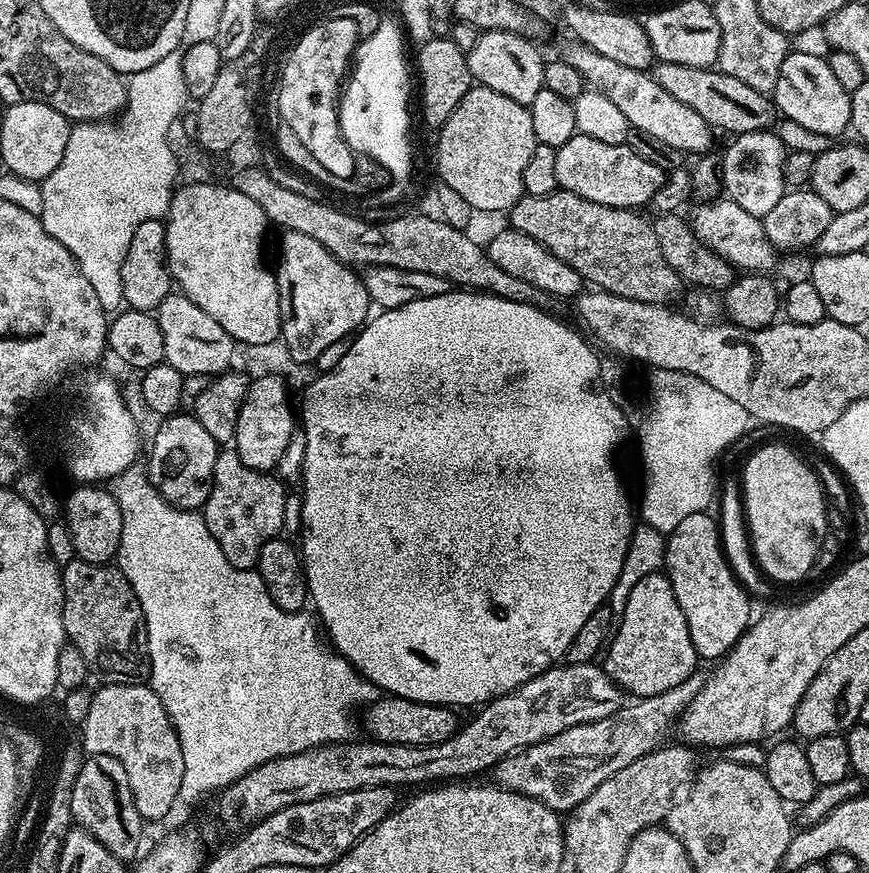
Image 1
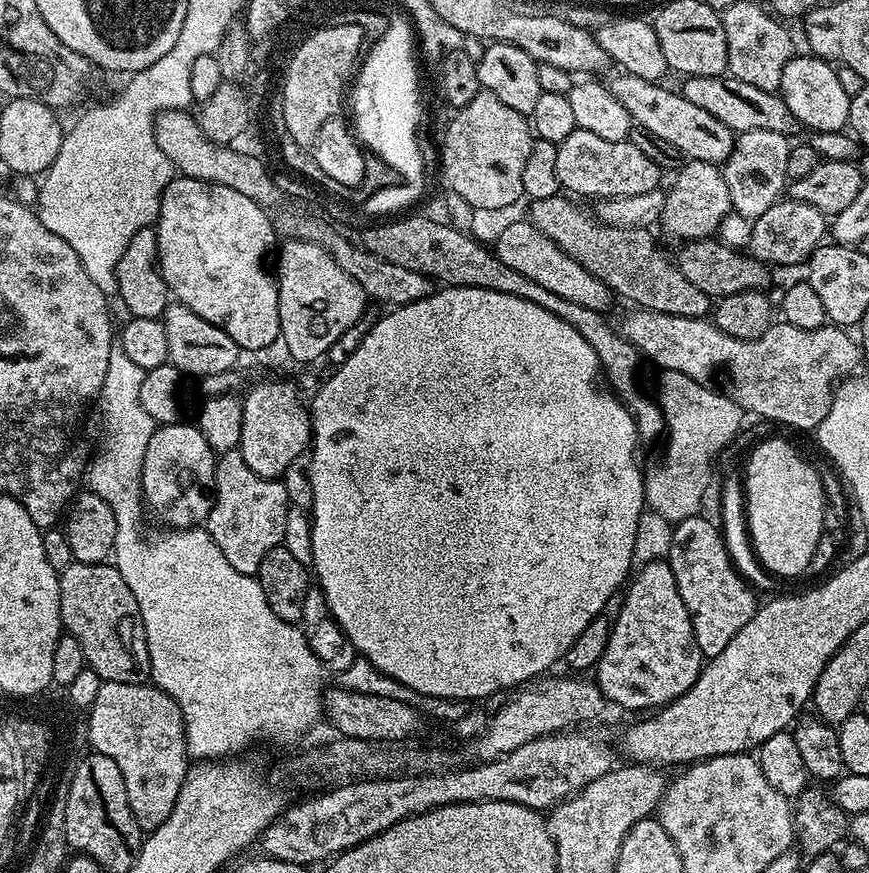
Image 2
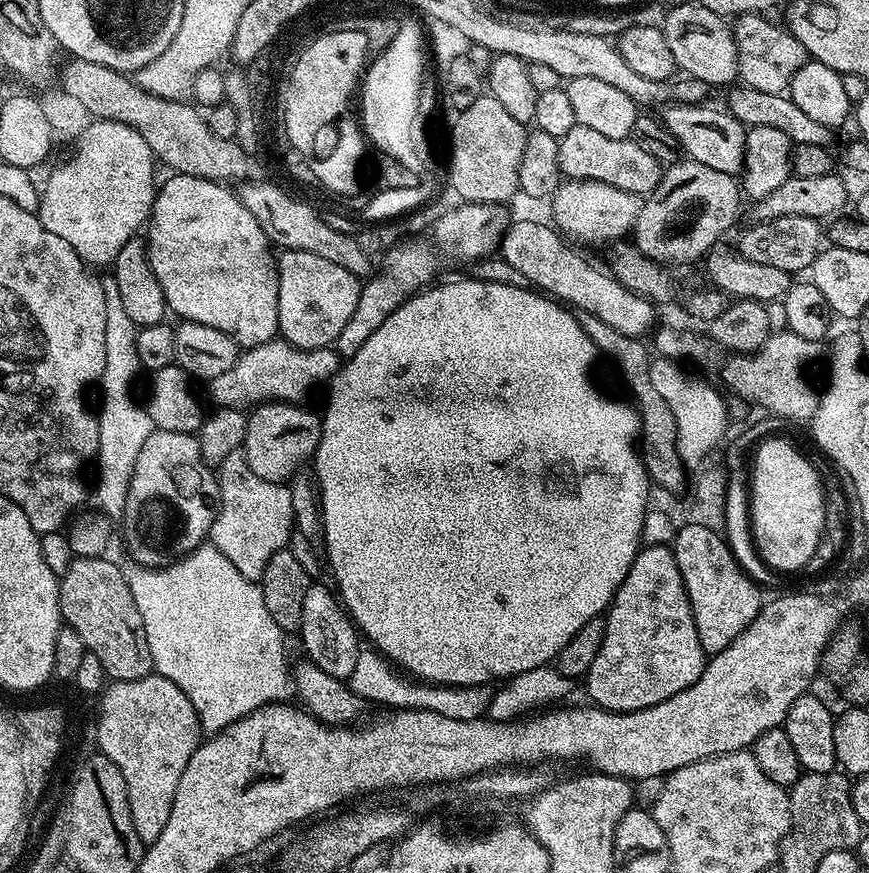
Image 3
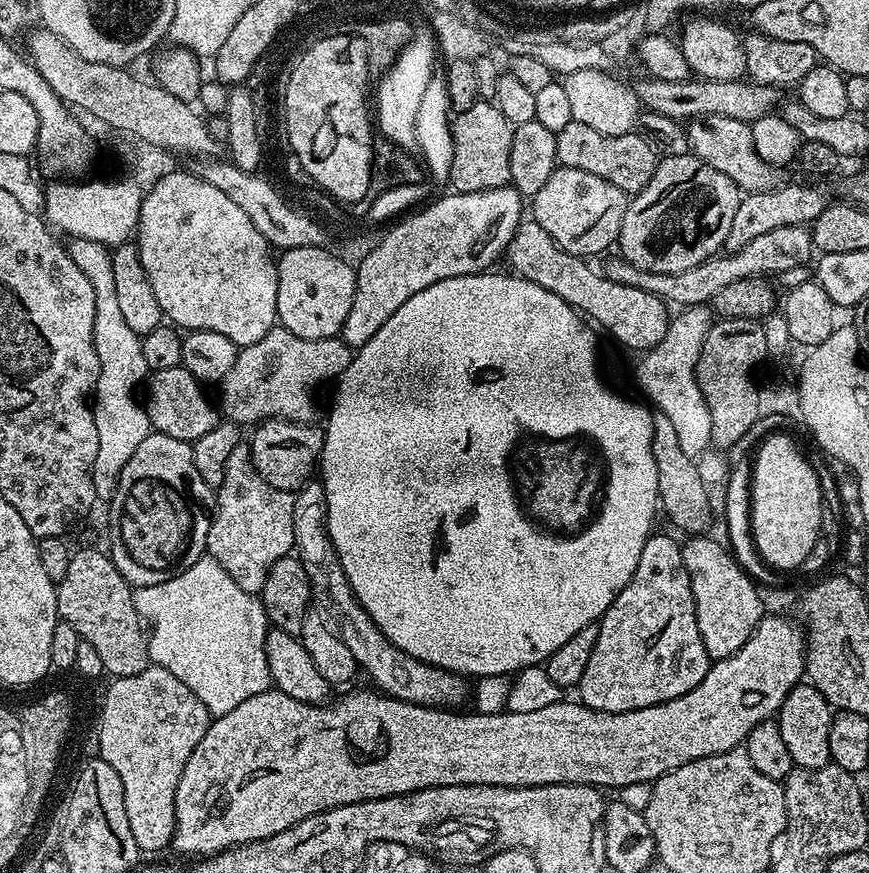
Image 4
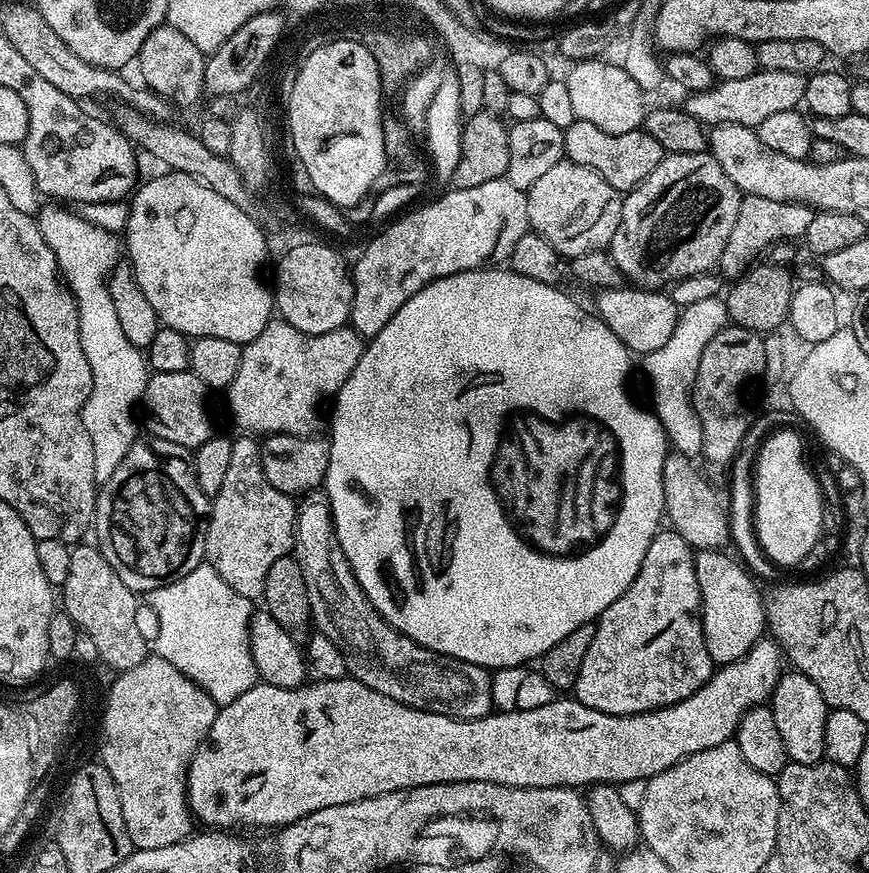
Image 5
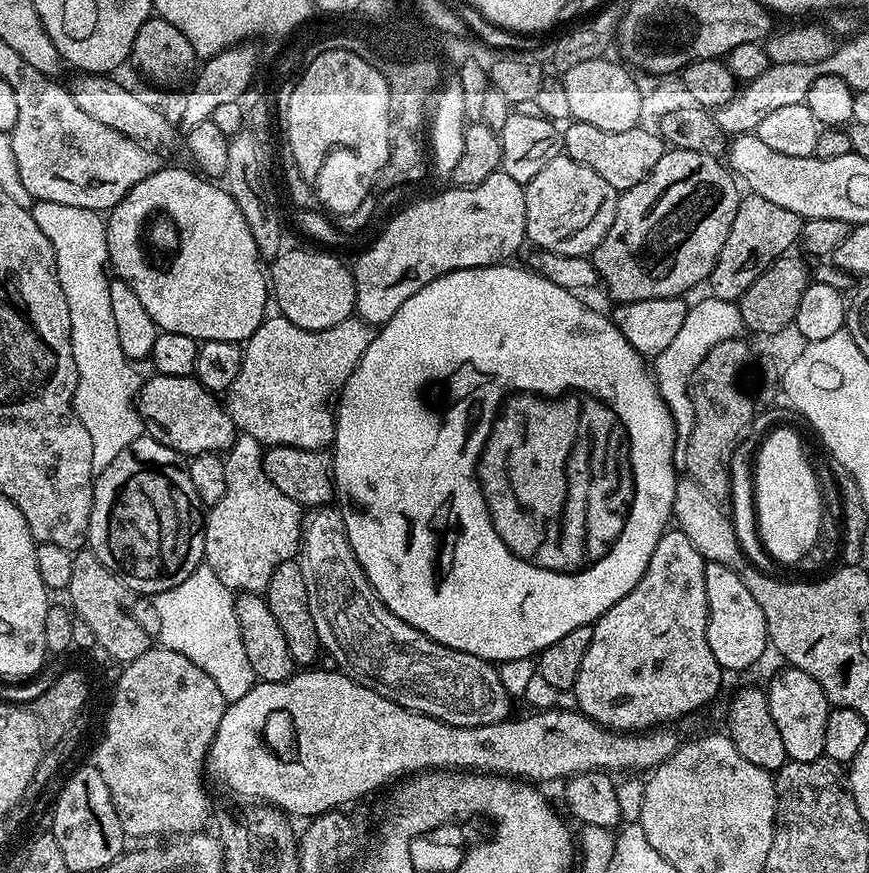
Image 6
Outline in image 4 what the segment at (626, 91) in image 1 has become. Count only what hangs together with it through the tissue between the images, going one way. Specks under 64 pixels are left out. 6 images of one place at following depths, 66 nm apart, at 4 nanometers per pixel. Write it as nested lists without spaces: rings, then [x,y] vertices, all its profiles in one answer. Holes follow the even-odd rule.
[[[698,116],[687,121],[686,131],[691,155],[726,174],[726,178],[733,180],[745,193],[764,192],[773,187],[773,165],[766,163],[758,150],[754,150],[752,125],[749,121],[721,116]]]

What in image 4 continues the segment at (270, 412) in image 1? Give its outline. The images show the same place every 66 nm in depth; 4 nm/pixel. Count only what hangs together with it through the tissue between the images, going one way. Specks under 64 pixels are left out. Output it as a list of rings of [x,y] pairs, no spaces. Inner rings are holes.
[[[265,420],[251,429],[252,461],[258,474],[262,474],[270,486],[295,494],[313,479],[320,462],[320,451],[324,448],[324,428],[316,426],[312,422],[300,424],[296,420]]]

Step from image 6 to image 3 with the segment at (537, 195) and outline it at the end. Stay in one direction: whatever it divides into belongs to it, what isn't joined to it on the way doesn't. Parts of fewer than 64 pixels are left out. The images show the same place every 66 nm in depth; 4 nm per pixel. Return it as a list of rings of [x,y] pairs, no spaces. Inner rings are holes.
[[[565,179],[550,197],[551,223],[565,240],[573,245],[604,244],[619,241],[633,231],[641,201],[626,190],[606,186],[593,180]]]

